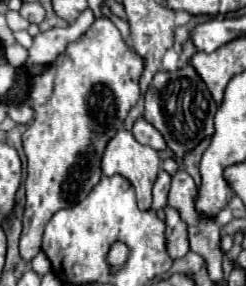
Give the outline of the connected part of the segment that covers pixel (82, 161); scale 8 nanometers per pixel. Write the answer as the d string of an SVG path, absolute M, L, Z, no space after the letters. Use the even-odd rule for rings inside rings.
M97 17L83 37L67 45L67 51L35 77L31 87L31 107L35 111L35 119L23 133L23 149L27 155L27 205L19 243L23 261L29 263L41 251L41 237L47 221L59 209L73 207L83 201L101 181L99 161L103 157L103 149L107 147L107 141L111 141L111 137L123 127L129 109L139 101L139 79L143 69L143 57L139 57L139 53L123 41L119 29L107 17Z

